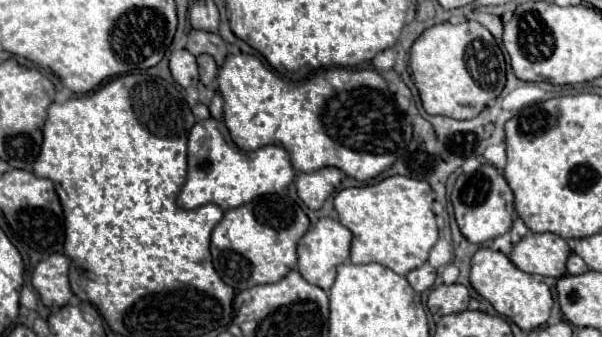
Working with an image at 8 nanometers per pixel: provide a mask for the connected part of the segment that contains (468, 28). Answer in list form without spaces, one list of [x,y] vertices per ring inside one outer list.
[[[464,21],[460,25],[452,23],[440,23],[430,29],[426,29],[412,45],[410,49],[410,67],[412,67],[412,79],[420,91],[422,105],[428,115],[446,115],[456,119],[472,119],[480,115],[480,111],[494,101],[506,83],[506,63],[500,47],[496,45],[492,33],[482,27],[478,21]]]

